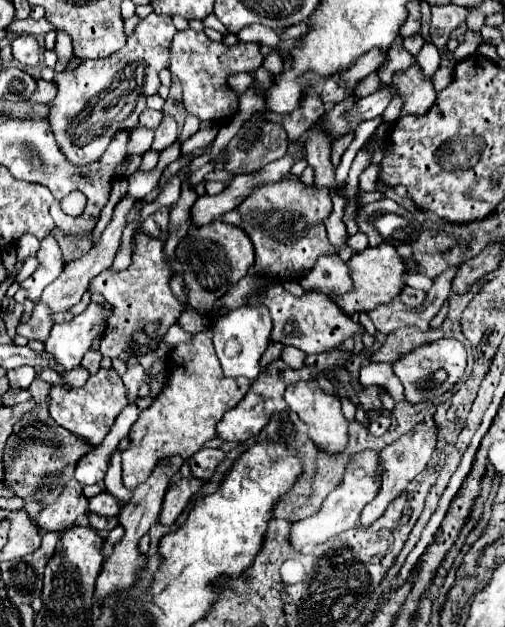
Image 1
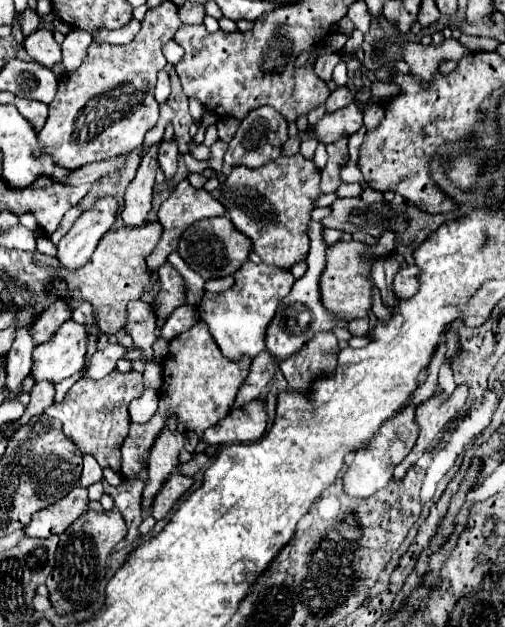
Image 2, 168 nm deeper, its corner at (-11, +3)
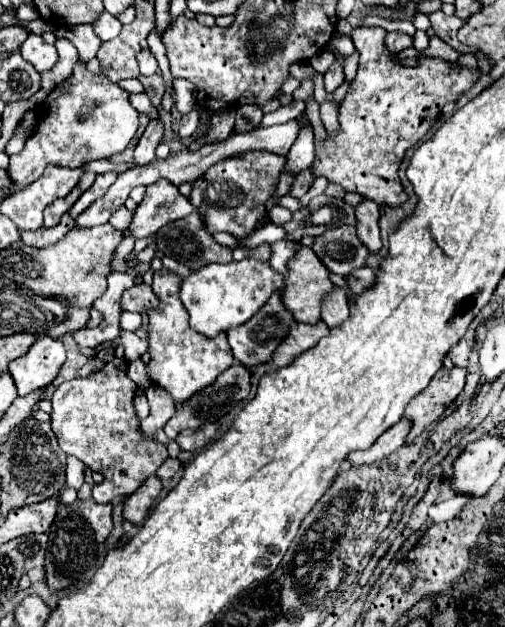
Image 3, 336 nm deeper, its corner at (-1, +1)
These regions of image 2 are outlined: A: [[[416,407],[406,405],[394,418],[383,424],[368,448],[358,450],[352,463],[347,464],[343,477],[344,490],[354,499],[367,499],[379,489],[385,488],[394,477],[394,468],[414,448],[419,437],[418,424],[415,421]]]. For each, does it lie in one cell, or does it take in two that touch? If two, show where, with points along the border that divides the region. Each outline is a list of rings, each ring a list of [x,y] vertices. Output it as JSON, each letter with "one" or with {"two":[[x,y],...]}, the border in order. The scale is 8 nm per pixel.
{"A":"one"}

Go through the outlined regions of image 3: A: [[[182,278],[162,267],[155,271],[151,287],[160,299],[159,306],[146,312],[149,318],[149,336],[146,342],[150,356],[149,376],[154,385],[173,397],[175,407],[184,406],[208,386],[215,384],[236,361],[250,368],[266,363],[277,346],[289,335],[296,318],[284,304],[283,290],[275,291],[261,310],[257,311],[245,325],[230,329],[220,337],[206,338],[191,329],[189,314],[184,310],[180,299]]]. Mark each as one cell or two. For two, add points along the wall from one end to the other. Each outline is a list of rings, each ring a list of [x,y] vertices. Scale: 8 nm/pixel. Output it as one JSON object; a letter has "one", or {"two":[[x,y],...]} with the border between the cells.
{"A":{"two":[[226,334],[228,346],[236,360]]}}

